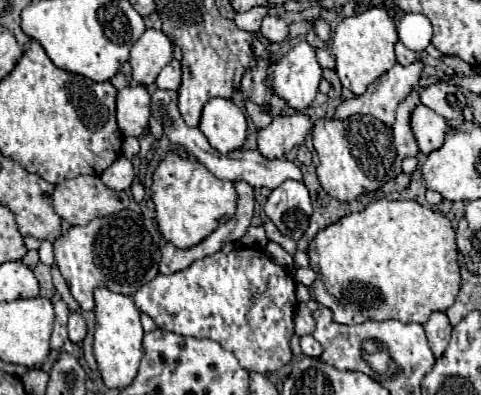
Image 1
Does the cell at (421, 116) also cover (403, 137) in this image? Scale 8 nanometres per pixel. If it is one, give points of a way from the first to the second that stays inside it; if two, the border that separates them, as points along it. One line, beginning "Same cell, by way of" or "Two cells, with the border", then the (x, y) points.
Two cells, with the border (421, 104), (412, 111), (410, 121), (421, 152)

